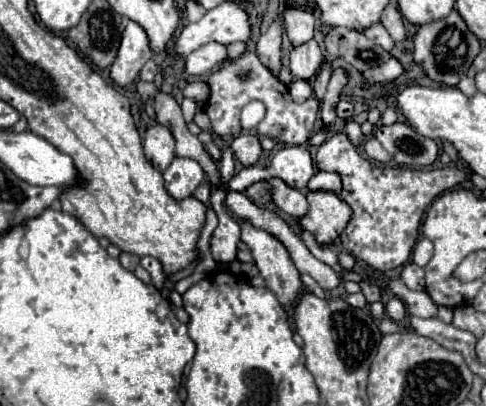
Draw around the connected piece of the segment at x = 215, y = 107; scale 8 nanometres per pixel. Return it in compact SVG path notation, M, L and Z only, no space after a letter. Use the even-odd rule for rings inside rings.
M247 51L235 60L226 61L222 68L209 76L207 84L209 84L209 100L205 104L205 114L209 116L211 126L217 134L239 136L239 132L241 132L241 126L239 126L241 108L245 104L249 104L251 100L259 100L267 108L263 122L259 122L259 126L257 126L259 136L269 136L269 138L279 140L286 145L305 144L305 140L311 136L311 128L313 128L313 122L317 116L317 100L309 98L303 104L293 102L287 86L259 62L255 52ZM243 76L247 76L247 78L243 80ZM275 128L277 128L277 136L273 136Z

